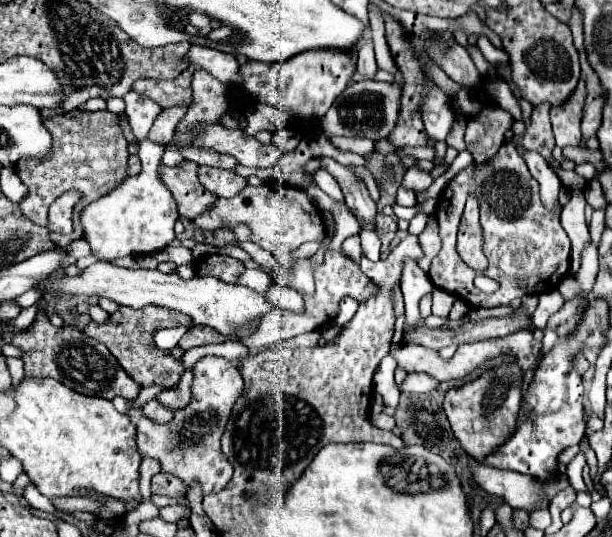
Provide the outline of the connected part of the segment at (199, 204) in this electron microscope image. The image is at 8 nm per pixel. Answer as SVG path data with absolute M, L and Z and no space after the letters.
M184 162L180 168L168 168L164 164L158 168L160 180L164 180L166 188L176 200L180 216L184 218L196 218L200 212L208 210L216 200L216 196L200 188L196 172L198 164L194 162Z

